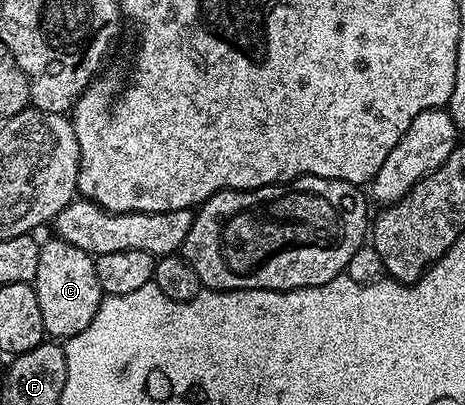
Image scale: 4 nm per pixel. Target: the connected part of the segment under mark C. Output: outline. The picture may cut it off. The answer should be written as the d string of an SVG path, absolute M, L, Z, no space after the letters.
M58 237L42 243L33 287L48 337L64 340L78 335L94 319L103 295L93 259L92 255L83 252L81 248L67 244Z

